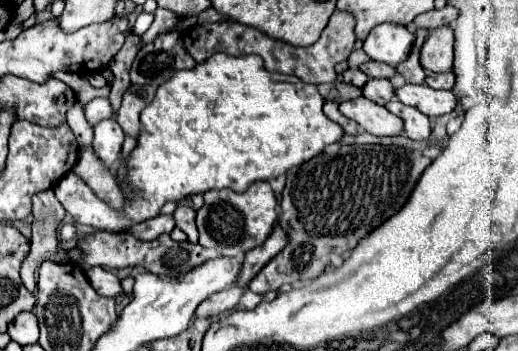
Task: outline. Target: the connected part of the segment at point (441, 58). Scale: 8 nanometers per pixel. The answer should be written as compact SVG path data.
M450 27L434 29L422 45L420 65L426 71L452 71L454 63L454 33Z

